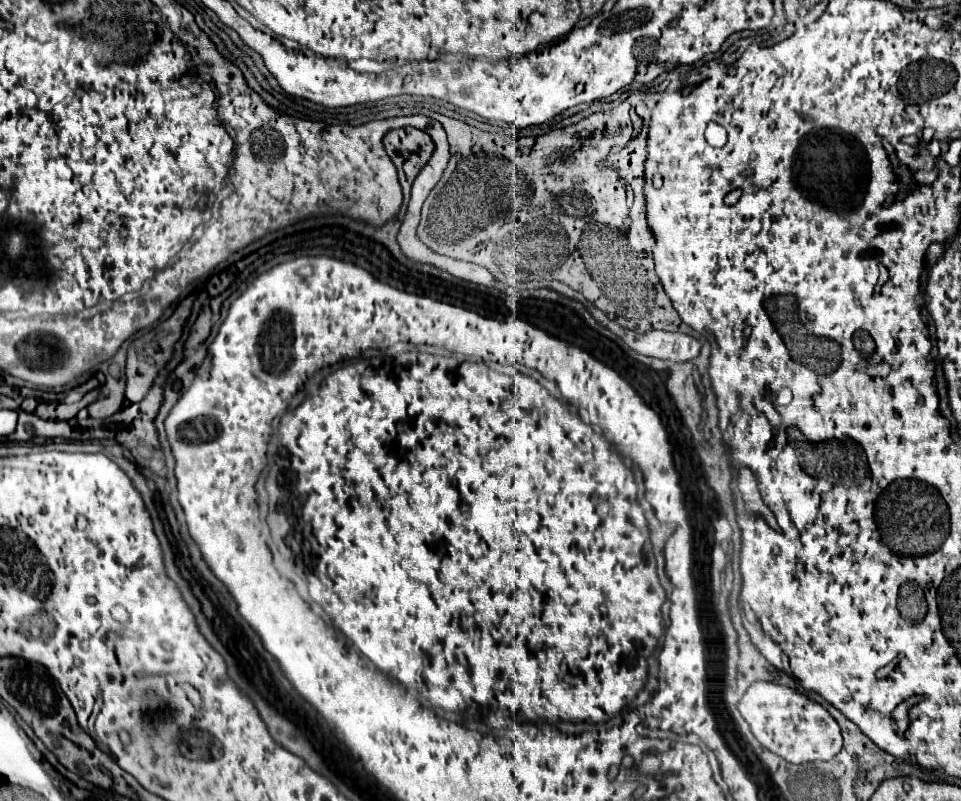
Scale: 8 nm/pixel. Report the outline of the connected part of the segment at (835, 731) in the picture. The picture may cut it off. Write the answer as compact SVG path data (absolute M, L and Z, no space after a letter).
M758 681L756 685L750 685L740 699L738 709L748 721L754 737L788 763L828 761L842 749L842 735L834 717L820 703L810 701L786 685Z

